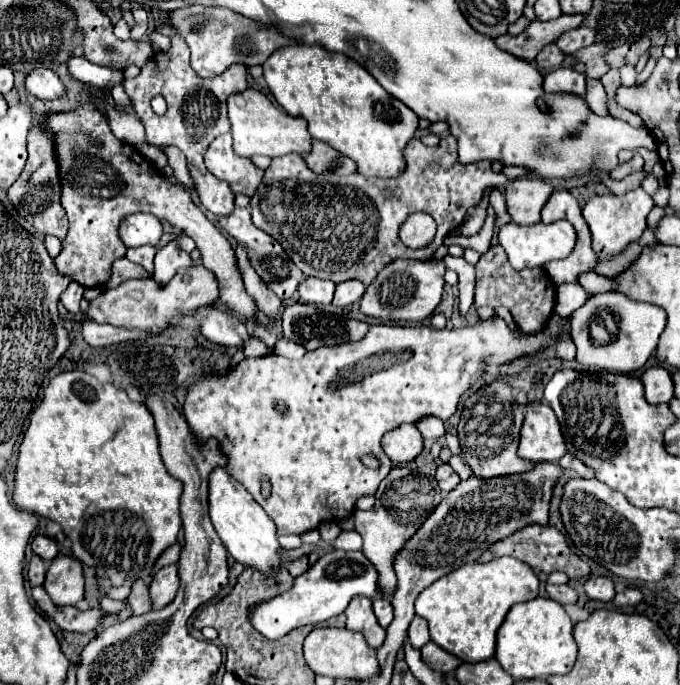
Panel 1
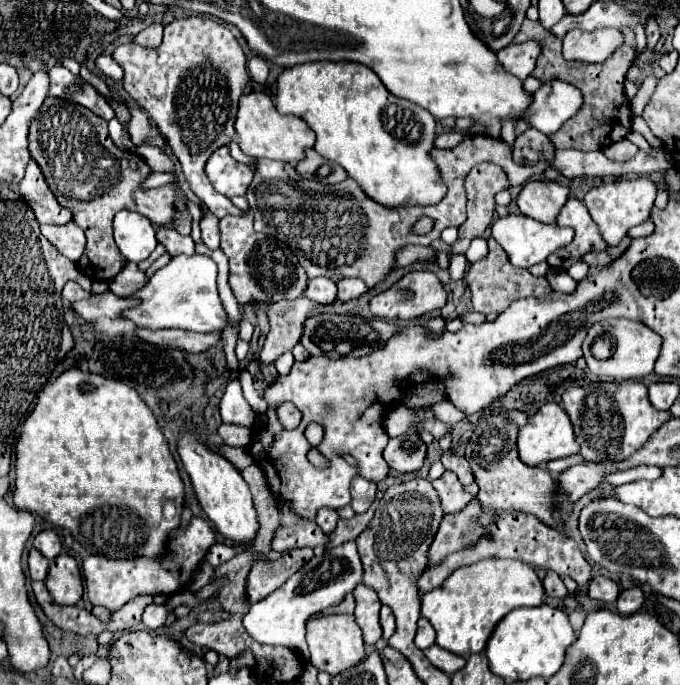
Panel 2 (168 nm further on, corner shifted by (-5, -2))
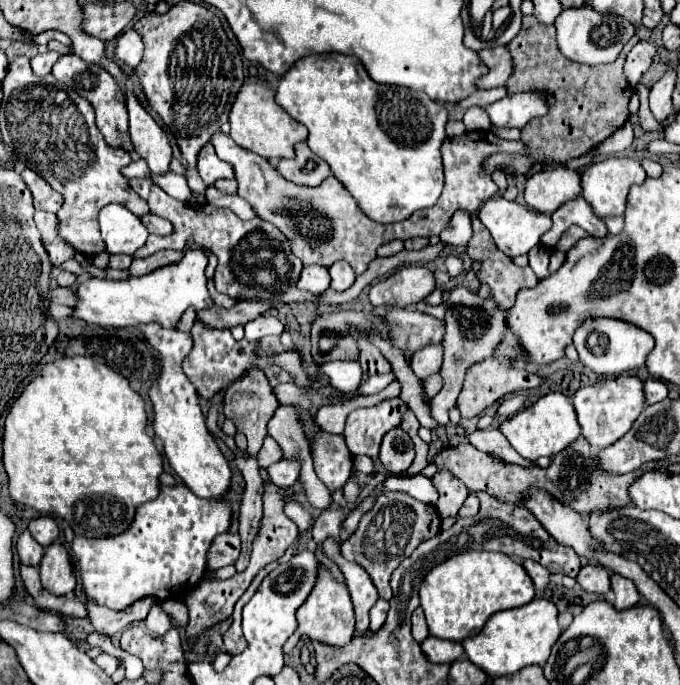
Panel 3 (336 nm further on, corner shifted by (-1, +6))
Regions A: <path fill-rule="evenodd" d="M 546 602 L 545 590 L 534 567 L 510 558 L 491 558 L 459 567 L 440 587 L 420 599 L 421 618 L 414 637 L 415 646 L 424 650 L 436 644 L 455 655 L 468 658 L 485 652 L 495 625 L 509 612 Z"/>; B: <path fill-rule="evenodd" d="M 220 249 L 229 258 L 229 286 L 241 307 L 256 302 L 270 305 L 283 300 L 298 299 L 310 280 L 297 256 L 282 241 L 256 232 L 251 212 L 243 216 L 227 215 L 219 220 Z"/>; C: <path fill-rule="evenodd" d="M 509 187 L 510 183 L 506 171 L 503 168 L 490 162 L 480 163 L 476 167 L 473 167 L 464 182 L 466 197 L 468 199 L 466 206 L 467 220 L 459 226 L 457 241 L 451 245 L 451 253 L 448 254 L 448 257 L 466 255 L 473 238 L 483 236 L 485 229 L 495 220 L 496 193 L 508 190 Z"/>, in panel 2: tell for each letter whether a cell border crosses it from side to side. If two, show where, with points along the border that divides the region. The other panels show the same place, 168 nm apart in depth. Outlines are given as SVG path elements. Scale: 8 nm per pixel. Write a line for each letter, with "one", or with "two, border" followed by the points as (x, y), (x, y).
A: two, border (421, 617), (424, 616), (433, 628), (436, 643)
B: one
C: one

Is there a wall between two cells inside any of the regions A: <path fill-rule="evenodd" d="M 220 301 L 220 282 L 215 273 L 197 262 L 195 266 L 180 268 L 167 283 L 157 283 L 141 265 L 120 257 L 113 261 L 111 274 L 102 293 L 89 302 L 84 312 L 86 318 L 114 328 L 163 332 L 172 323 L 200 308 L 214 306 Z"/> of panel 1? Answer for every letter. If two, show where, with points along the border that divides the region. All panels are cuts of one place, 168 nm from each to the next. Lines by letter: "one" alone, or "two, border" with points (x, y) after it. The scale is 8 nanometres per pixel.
A: two, border (148, 276), (144, 278), (129, 278), (114, 287), (104, 288)

